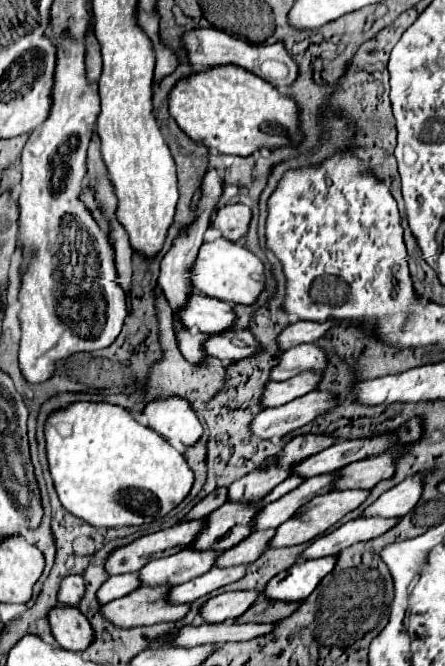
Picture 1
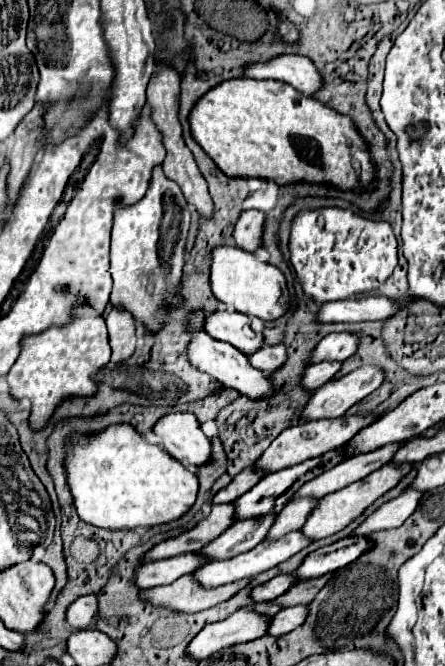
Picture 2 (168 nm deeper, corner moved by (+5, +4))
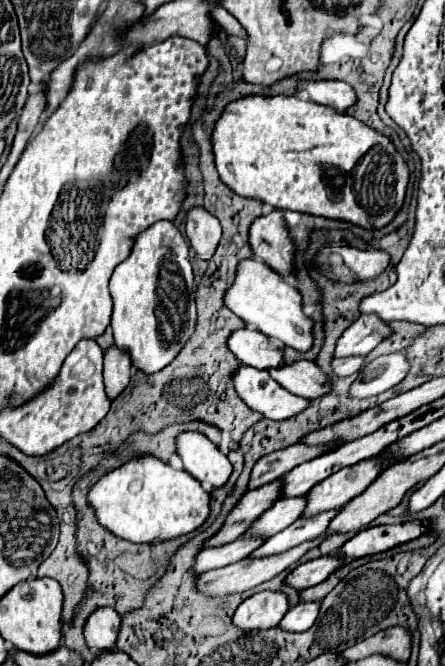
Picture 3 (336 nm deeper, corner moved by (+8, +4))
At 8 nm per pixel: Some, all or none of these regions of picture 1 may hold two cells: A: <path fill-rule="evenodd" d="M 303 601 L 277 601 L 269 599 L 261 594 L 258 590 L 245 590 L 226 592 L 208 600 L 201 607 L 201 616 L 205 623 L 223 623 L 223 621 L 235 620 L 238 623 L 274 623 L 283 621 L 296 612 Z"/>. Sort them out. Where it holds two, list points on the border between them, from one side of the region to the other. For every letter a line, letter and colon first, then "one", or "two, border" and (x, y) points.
A: two, border (262, 595), (252, 606), (234, 619)

